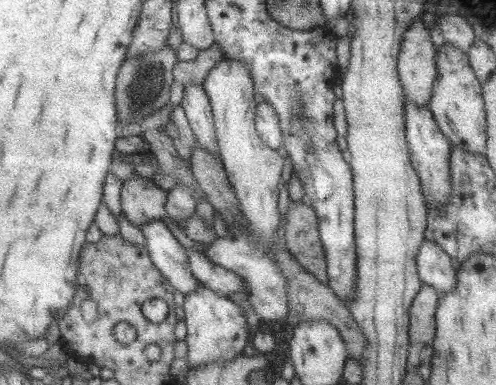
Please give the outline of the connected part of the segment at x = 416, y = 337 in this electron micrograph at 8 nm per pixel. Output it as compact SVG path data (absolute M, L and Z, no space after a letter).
M421 284L410 310L410 341L412 344L432 343L436 332L435 314L440 293L432 286Z

